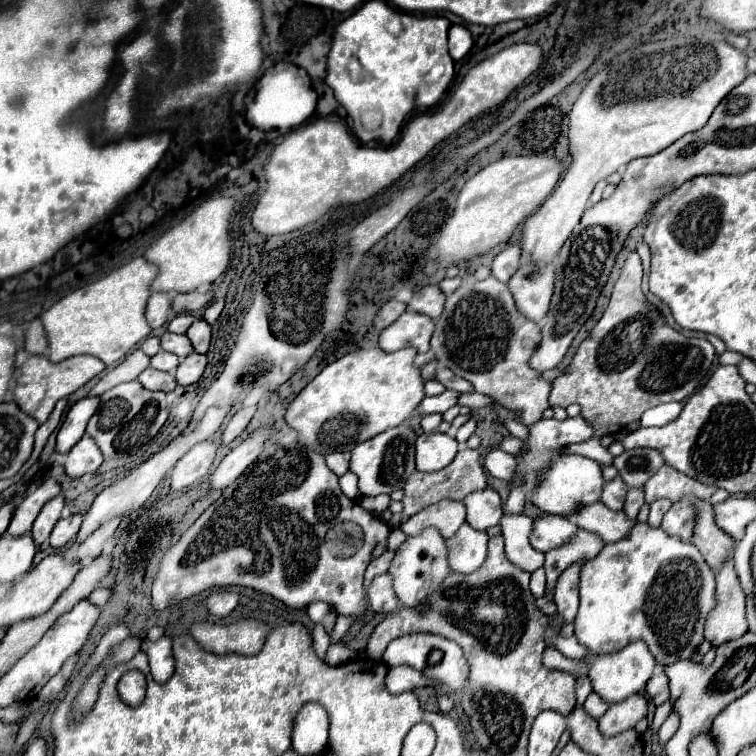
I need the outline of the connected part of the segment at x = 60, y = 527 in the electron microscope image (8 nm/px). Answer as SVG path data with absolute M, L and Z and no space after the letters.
M70 515L68 519L60 519L50 535L50 545L52 547L64 547L68 541L72 541L80 529L82 515Z

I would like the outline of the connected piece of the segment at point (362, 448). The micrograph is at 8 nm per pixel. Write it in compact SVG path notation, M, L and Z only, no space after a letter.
M402 423L398 427L392 427L364 443L360 443L352 451L350 459L350 471L358 475L358 487L362 495L380 495L380 493L392 493L398 489L402 481L410 477L410 473L416 469L414 467L414 441L416 433L408 423Z

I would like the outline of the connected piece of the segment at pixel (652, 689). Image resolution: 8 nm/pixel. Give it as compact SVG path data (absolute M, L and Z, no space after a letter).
M658 669L658 671L652 675L652 679L648 681L646 693L652 697L652 701L654 701L656 705L662 705L662 703L668 701L668 677L666 677L666 673L664 673L662 669Z

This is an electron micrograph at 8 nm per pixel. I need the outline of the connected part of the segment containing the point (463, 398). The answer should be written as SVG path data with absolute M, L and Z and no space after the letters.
M472 392L468 394L461 394L458 399L459 406L468 406L471 409L488 406L492 403L492 399L486 395Z

